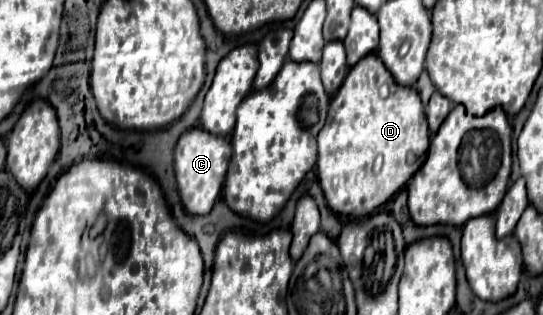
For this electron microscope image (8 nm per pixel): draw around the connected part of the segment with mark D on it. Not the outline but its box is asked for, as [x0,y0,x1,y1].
[316,55,430,217]

